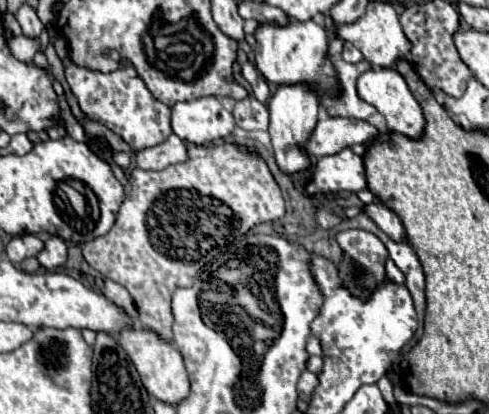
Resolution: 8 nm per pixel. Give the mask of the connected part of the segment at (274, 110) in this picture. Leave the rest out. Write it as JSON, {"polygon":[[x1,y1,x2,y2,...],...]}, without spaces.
{"polygon":[[296,83,296,85,280,85,268,103,268,109,270,109,270,129,268,131,270,131,272,145,274,145,274,157,276,157,278,167,288,175,310,167,310,159,300,149,300,145,306,141,306,137,310,137,318,121,320,101,322,101,322,95,316,89,310,89,310,85,306,83]]}

